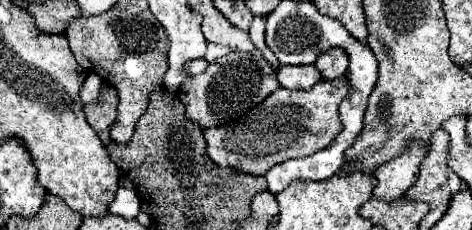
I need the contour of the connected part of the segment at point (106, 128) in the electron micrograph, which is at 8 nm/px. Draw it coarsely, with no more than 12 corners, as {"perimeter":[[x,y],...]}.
{"perimeter":[[104,83],[104,99],[84,107],[86,121],[104,145],[116,119],[116,89]]}

